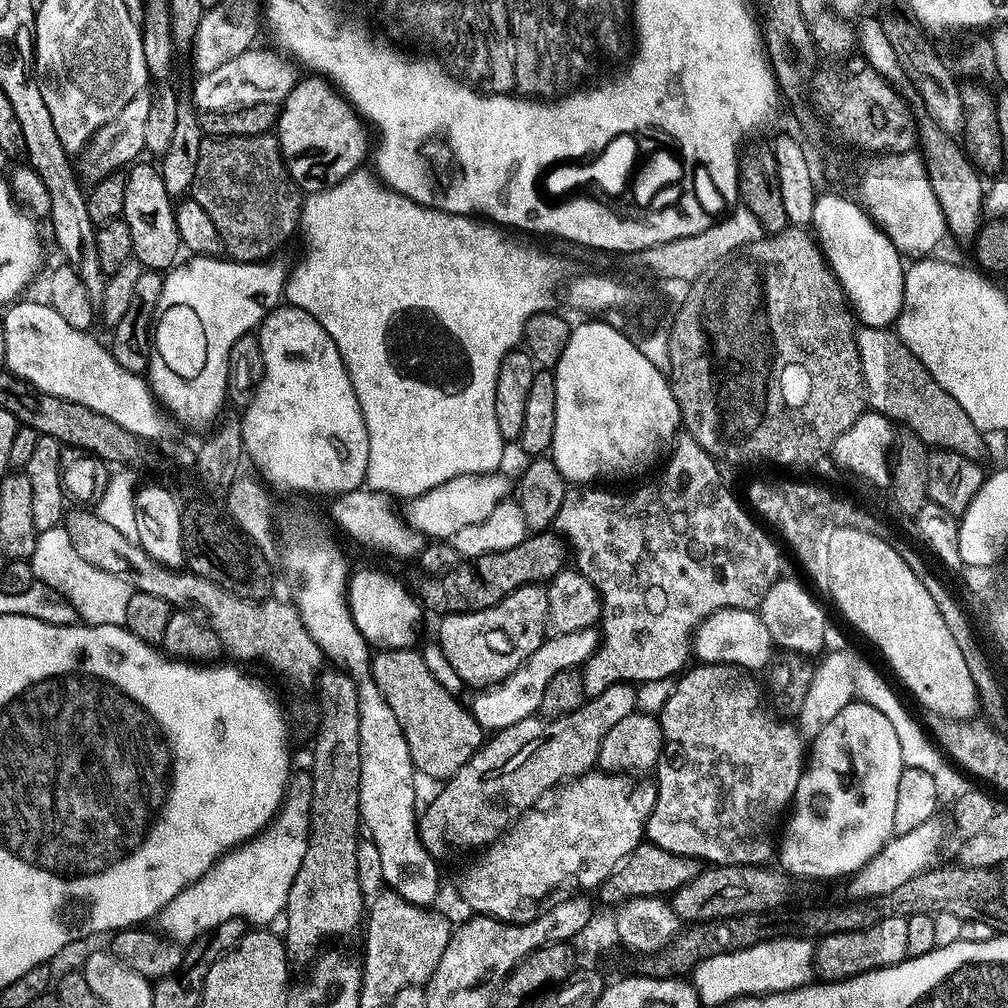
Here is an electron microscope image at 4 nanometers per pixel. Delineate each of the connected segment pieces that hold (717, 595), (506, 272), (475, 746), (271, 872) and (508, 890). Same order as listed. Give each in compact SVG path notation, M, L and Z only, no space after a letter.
M680 434L675 437L667 456L668 461L665 462L664 469L657 474L656 480L648 480L645 484L630 489L629 492L615 492L612 488L600 488L604 486L572 486L567 489L565 498L562 501L562 508L558 511L554 523L555 531L566 538L573 553L576 551L575 571L582 573L595 586L600 592L602 601L604 632L602 628L602 635L596 645L596 653L582 665L582 671L580 672L585 697L589 698L602 694L608 686L615 683L624 681L643 682L675 677L689 663L687 660L688 656L690 660L690 653L692 652L692 637L696 627L701 622L710 614L714 614L723 608L759 609L762 598L766 598L766 590L770 590L772 583L781 579L780 552L776 549L775 542L759 528L761 525L753 519L749 509L743 503L740 505L736 501L735 494L724 485L724 480L720 477L721 465L717 460L709 452L702 450L702 446L693 436L687 434Z
M364 171L352 172L334 187L313 192L303 201L302 234L304 232L308 249L304 252L304 260L298 261L296 268L294 264L291 269L288 283L284 286L283 299L291 307L306 310L306 314L313 316L324 327L326 334L334 338L334 346L338 346L344 365L348 367L350 382L354 386L370 442L367 487L393 498L411 498L450 482L450 478L494 472L501 467L500 459L504 456L506 442L498 430L498 418L494 418L494 390L498 386L498 370L502 366L502 358L506 358L506 354L513 352L523 341L524 327L530 317L553 307L552 291L565 283L569 272L562 257L539 252L528 244L519 244L515 240L517 237L503 227L470 216L456 216L436 206L419 204L409 196L392 191L371 171Z
M397 648L383 649L377 651L370 660L369 673L371 681L386 698L390 710L402 728L403 736L406 738L407 749L413 767L417 773L444 782L455 775L467 760L481 748L484 743L484 729L473 718L471 711L457 697L448 694L448 691L436 681L432 672L428 670L421 653L415 649Z
M304 775L297 780L295 777L271 824L259 836L221 856L207 874L182 889L160 912L159 931L169 940L188 946L195 936L211 933L227 920L253 920L256 926L271 925L268 923L287 909L290 886L298 874L298 866L302 866L302 858L306 858L311 807L309 777Z
M591 770L579 778L573 779L571 782L565 783L563 787L555 793L556 801L549 808L539 810L531 810L525 812L523 816L512 827L504 833L504 835L495 843L487 846L484 857L477 864L472 864L460 876L460 896L466 903L472 907L473 913L482 916L493 916L495 920L511 921L512 916L519 910L520 904L524 904L527 900L544 900L551 894L555 888L572 888L568 890L588 890L584 888L599 889L605 881L609 880L614 871L620 867L628 856L638 847L646 836L648 819L654 810L654 802L656 801L656 786L651 779L644 778L641 784L635 784L633 777L628 774L613 774L603 770Z

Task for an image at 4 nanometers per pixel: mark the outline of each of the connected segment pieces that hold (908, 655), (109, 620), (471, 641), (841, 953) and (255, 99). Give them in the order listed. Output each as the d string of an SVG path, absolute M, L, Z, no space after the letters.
M833 528L826 536L826 549L828 548L828 588L832 591L832 600L840 607L840 612L865 636L868 640L876 643L876 648L882 655L888 659L890 667L896 671L896 676L912 691L912 696L920 704L925 704L924 708L929 712L937 712L941 717L954 718L956 720L971 720L977 715L980 699L976 697L976 687L974 686L974 678L970 678L970 669L966 666L966 658L962 658L962 650L958 650L958 642L954 642L954 634L950 634L950 630L946 626L946 622L942 622L942 614L938 610L938 606L934 606L934 598L930 598L930 590L926 590L926 586L922 586L922 582L918 582L918 578L914 574L914 570L910 570L910 566L903 560L899 554L892 548L891 543L886 539L883 540L880 534L876 532L863 532L857 528Z
M67 527L40 533L31 564L35 579L66 598L83 623L126 625L126 602L130 602L132 597L132 585L127 584L121 576L108 574L106 570L98 570L98 566L86 562L86 558L74 550L74 542L70 542Z
M543 583L522 585L488 609L478 609L477 612L453 612L445 615L440 621L442 622L438 643L442 654L465 685L472 687L473 684L473 689L483 690L491 685L501 684L507 676L514 674L518 666L525 664L530 654L534 654L534 650L538 650L538 646L544 643L546 629L549 627L548 589Z
M903 916L882 918L882 922L869 928L821 936L815 950L814 972L824 982L849 980L863 972L873 972L876 968L892 968L909 957L906 950L906 919Z
M258 49L246 50L212 72L199 75L194 84L193 107L199 111L221 112L243 105L282 104L298 83L298 75L290 66L275 64L270 51Z

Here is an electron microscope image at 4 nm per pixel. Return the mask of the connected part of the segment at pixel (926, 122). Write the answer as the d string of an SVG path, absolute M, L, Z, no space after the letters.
M927 114L921 115L918 120L918 148L924 157L924 167L928 170L928 180L932 183L934 194L942 206L944 222L949 233L952 232L960 240L971 241L979 232L982 225L982 213L984 212L984 198L986 191L985 181L982 182L981 173L972 164L969 157L965 155L955 144L957 142L951 135L944 133Z

